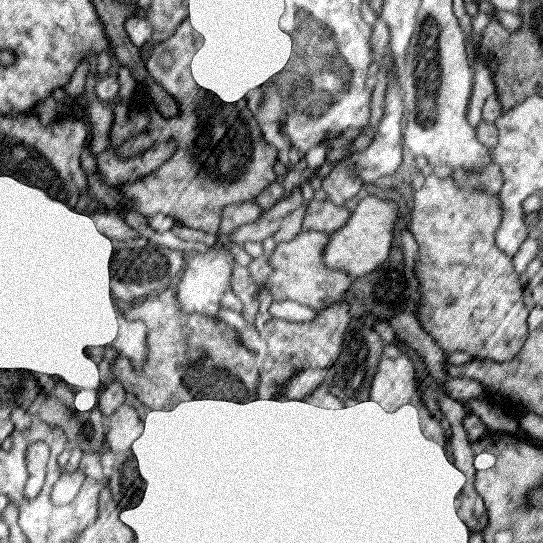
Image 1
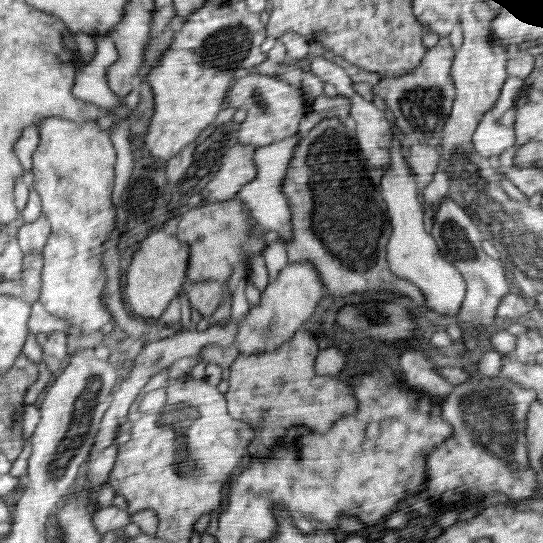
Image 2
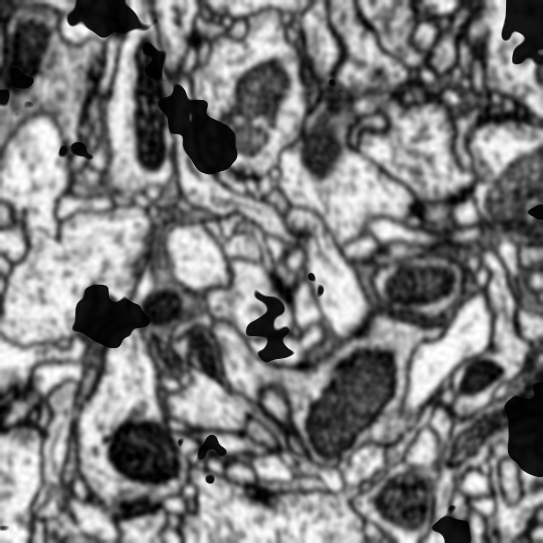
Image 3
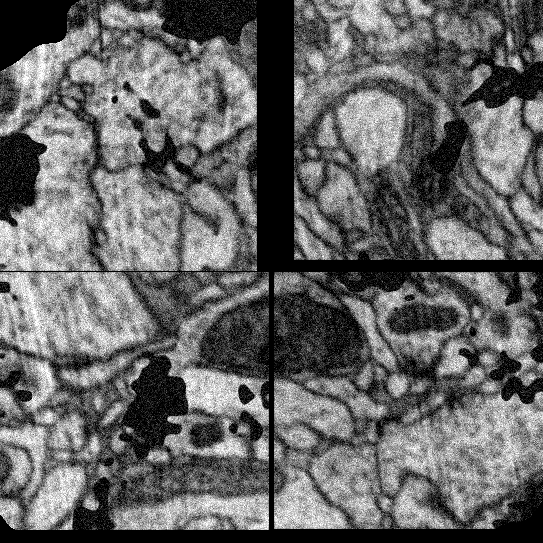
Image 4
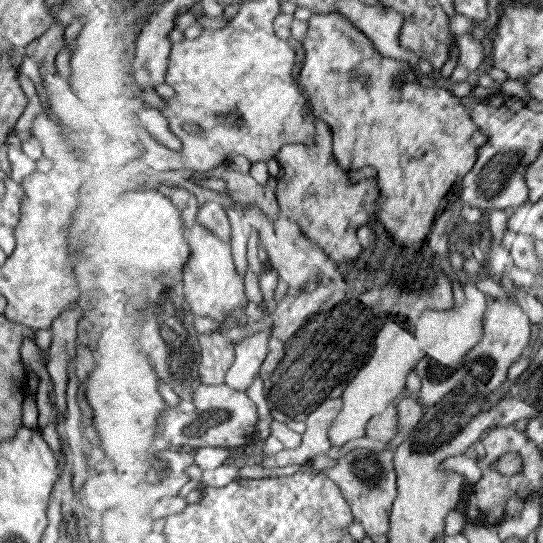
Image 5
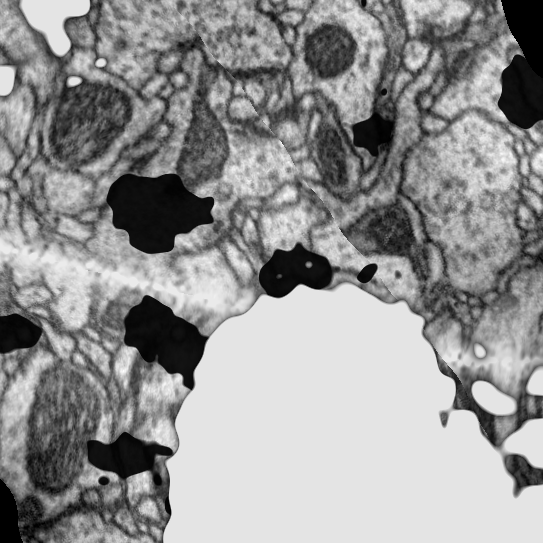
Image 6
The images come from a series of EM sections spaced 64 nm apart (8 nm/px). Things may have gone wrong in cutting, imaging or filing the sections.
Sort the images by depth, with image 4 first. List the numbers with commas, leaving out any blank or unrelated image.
4, 5, 2, 3, 1, 6

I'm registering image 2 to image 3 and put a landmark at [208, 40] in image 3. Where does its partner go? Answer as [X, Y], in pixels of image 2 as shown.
[118, 508]

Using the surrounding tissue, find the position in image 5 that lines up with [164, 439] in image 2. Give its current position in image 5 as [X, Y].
[221, 98]

